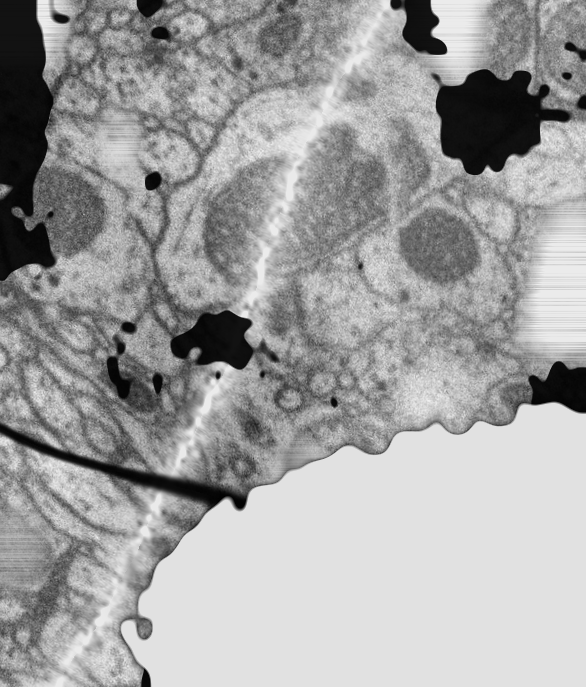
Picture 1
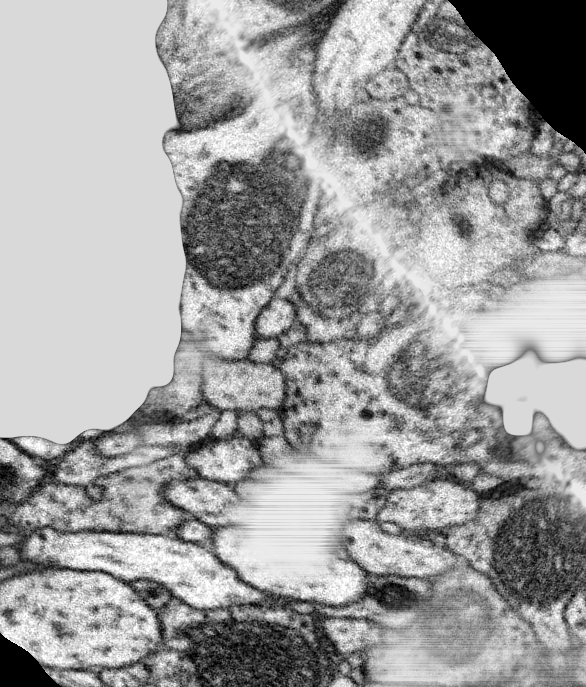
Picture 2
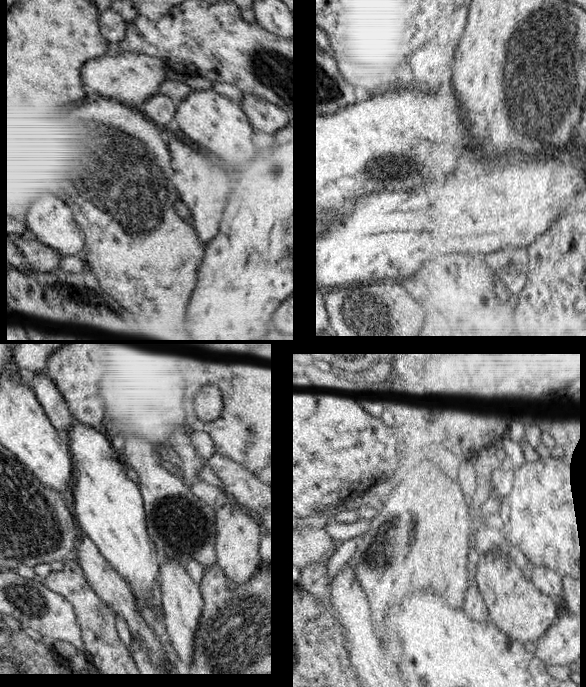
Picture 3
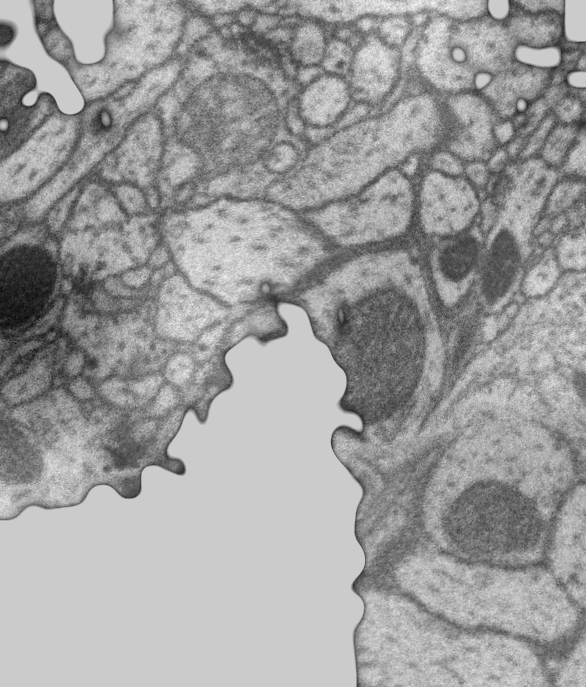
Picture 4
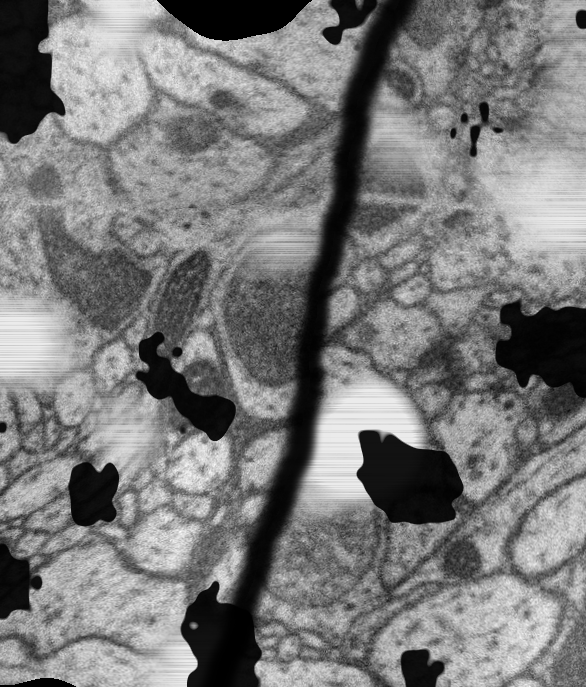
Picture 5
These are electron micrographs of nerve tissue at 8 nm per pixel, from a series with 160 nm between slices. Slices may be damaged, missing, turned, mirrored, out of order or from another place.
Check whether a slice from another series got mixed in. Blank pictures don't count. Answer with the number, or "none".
none

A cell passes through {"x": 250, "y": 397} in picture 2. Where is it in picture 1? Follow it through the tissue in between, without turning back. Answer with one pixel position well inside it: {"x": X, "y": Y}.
{"x": 153, "y": 348}

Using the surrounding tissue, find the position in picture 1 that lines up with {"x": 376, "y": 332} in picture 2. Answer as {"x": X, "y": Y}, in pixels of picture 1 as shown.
{"x": 321, "y": 398}

